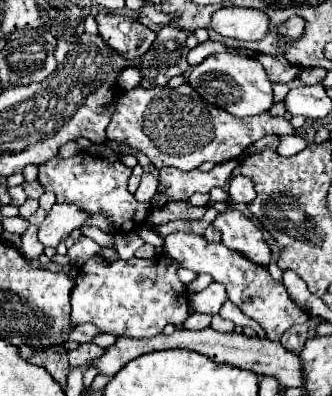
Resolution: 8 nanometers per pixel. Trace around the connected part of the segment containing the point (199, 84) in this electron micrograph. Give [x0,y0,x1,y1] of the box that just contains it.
[190,54,272,116]

